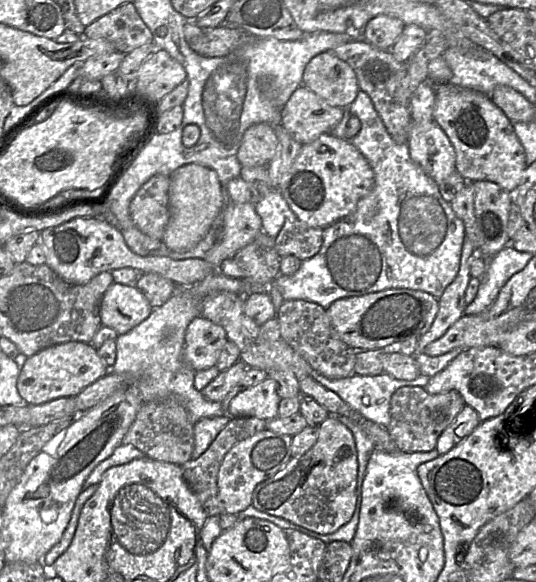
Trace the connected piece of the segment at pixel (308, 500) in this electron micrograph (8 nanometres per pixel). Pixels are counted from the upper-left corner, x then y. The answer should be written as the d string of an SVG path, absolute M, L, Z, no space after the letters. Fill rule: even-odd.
M335 416L319 425L315 445L300 456L292 456L287 465L273 477L258 484L253 491L252 505L259 511L282 518L318 534L331 534L347 524L356 507L358 453L352 432Z

